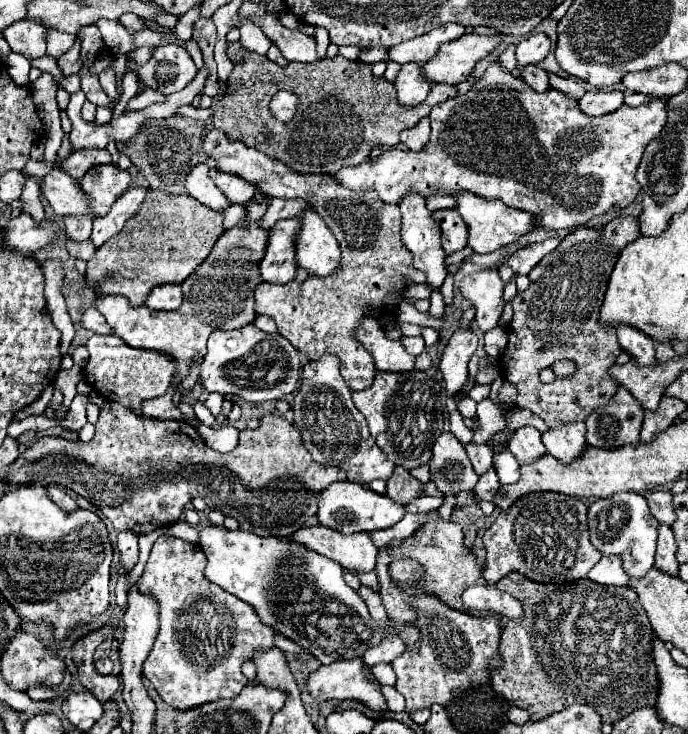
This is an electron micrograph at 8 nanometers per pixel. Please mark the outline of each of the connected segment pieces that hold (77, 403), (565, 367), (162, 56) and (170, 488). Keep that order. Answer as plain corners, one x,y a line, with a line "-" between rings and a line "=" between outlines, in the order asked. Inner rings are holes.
77,394
73,404
71,404
71,408
67,410
65,418
59,420
59,424
69,428
69,430
81,430
83,424
87,422
85,412
87,412
87,404
89,402
91,402
91,394
=
563,359
553,364
555,370
555,379
570,378
576,370
575,363
571,360
=
165,44
155,48
153,58
139,70
145,84
161,94
183,90
197,74
197,66
189,52
179,44
=
107,402
101,408
97,432
91,442
71,442
61,436
43,436
29,446
17,458
17,462
13,462
13,466
9,466
7,480
9,484
35,486
47,486
51,482
61,484
95,504
119,532
133,530
135,534
149,534
157,528
167,528
179,520
187,502
201,496
207,506
221,510
225,516
233,516
239,522
239,530
249,530
257,536
285,538
299,530
311,516
315,516
315,502
321,488
329,486
331,482
345,480
345,474
333,466
313,462
311,454
301,442
301,434
297,434
297,428
277,414
265,414
255,430
240,431
237,448
222,454
211,450
199,436
197,428
185,420
177,422
135,416
133,410
117,402

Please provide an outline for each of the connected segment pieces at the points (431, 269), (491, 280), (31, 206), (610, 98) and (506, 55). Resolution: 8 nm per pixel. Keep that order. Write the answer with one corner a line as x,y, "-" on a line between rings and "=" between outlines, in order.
409,192
401,202
399,202
401,214
403,214
403,222
401,222
401,238
405,248
413,254
413,266
417,270
423,270
427,274
427,284
431,284
433,288
441,288
445,276
447,276
447,268
443,264
445,260
445,252
441,248
441,230
437,230
437,222
433,220
431,212
425,206
425,198
417,192
=
487,268
483,272
465,276
461,280
461,292
475,306
475,324
479,330
487,332
499,324
505,300
503,300
505,282
499,276
497,268
=
27,176
27,186
25,186
25,194
23,194
23,212
31,214
35,220
43,220
45,212
43,212
43,204
39,200
39,180
35,176
=
597,90
597,92
587,92
581,100
579,106
585,114
591,116
603,116
619,110
623,104
623,92
609,92
609,90
=
509,44
503,52
501,52
501,56
499,56
499,60
501,60
501,64
511,72
511,70
515,70
515,46
517,44

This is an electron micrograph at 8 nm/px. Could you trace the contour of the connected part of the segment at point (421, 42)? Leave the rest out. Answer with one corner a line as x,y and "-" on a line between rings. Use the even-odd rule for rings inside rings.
445,24
445,26
437,28
437,30
431,30
429,34
421,36
421,38
413,38
409,42
403,42
399,46
389,48
389,58
399,64
409,62
421,64
421,62
429,60
437,52
439,44
449,42
449,40
457,40
463,34
465,34
463,26
459,26
459,24

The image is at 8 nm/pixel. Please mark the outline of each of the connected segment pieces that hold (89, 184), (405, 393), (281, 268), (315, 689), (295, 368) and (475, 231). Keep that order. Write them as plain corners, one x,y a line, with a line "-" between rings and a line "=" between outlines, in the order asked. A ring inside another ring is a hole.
113,164
93,166
89,174
81,178
81,186
85,186
87,194
93,198
95,202
93,210
97,210
99,216
105,216
111,210
111,206
129,188
129,184
131,184
131,172
121,170
=
377,372
373,384
361,392
353,392
353,402
357,410
365,416
371,436
383,454
403,466
413,470
431,460
433,442
443,432
443,386
431,380
425,372
-
419,414
419,432
417,432
=
307,202
305,210
289,220
279,220
269,230
269,240
265,246
263,260
259,262
259,276
263,282
285,284
291,282
297,272
295,244
301,232
301,220
307,210
313,210
313,202
=
339,660
329,666
319,666
307,678
307,692
313,700
345,700
355,698
367,704
371,710
387,710
385,698
379,692
377,682
369,682
361,672
363,660
=
253,324
237,330
213,330
207,340
207,354
199,380
207,392
239,396
247,402
279,400
297,388
301,362
297,350
281,334
267,334
=
455,192
451,196
457,202
457,206
455,206
457,212
461,214
461,218
465,220
465,224
469,228
469,246
477,254
493,252
505,244
515,242
519,236
533,230
533,216
531,214
525,214
523,210
511,208
511,206
503,204
501,200
481,198
481,196
471,194
471,192

